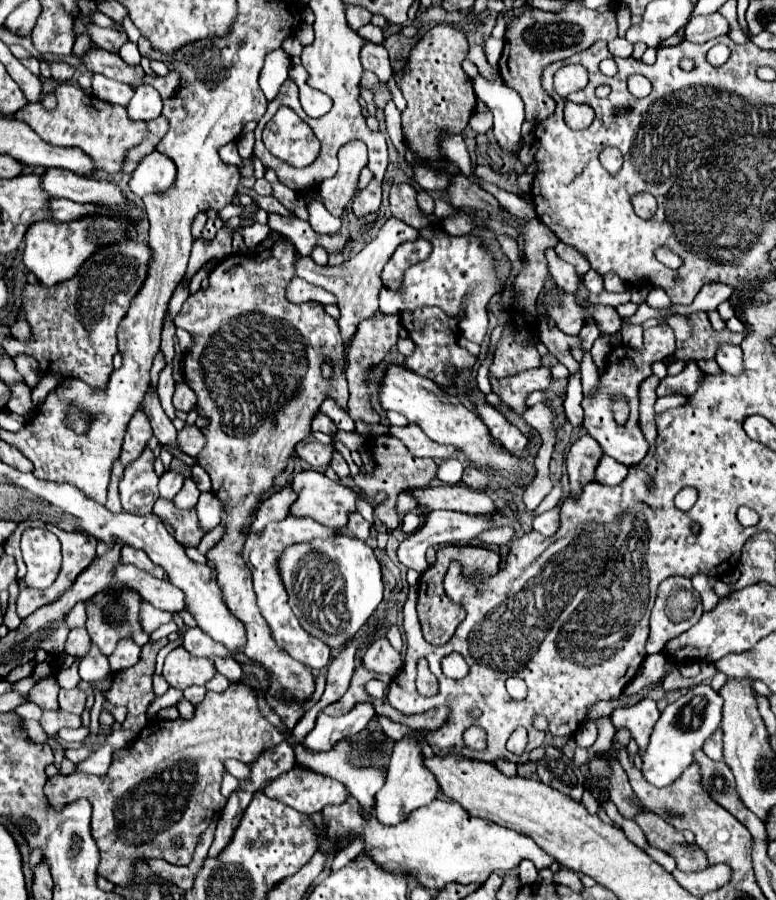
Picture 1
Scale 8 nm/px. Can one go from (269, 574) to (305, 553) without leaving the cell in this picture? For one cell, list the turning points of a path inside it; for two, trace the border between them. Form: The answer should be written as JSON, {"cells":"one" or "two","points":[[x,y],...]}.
{"cells":"two","points":[[286,588],[280,568],[280,558],[282,558],[283,551],[286,551],[287,547],[297,546],[301,543],[310,543],[315,539],[319,539]]}

